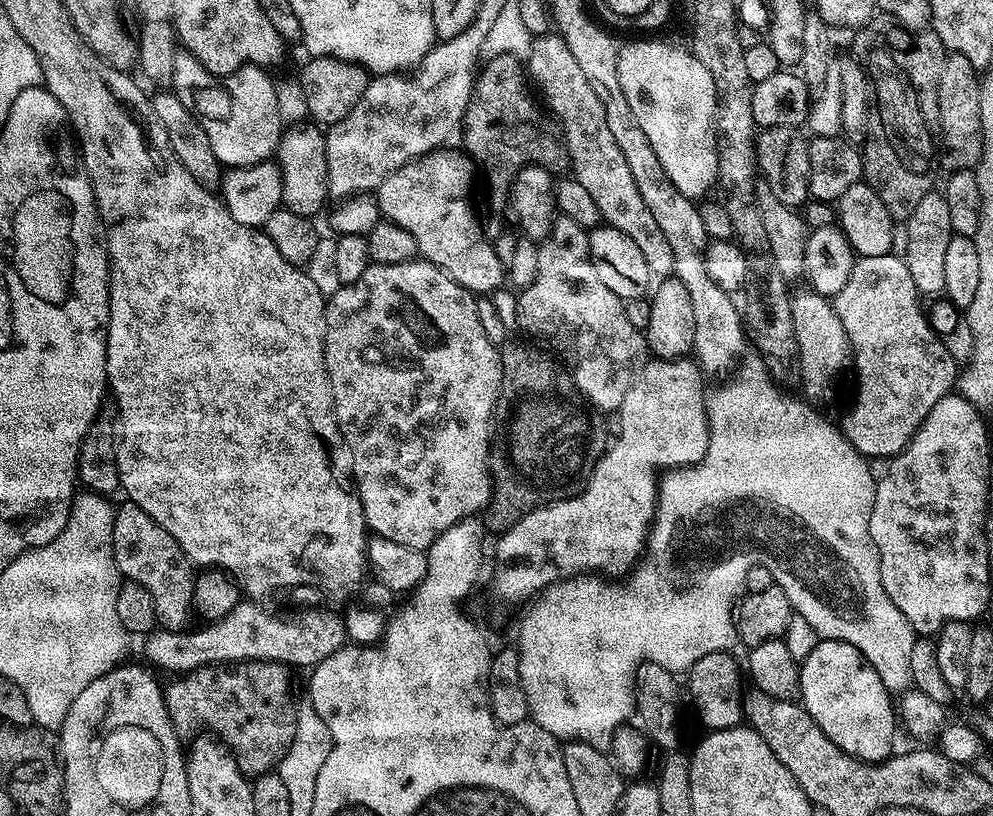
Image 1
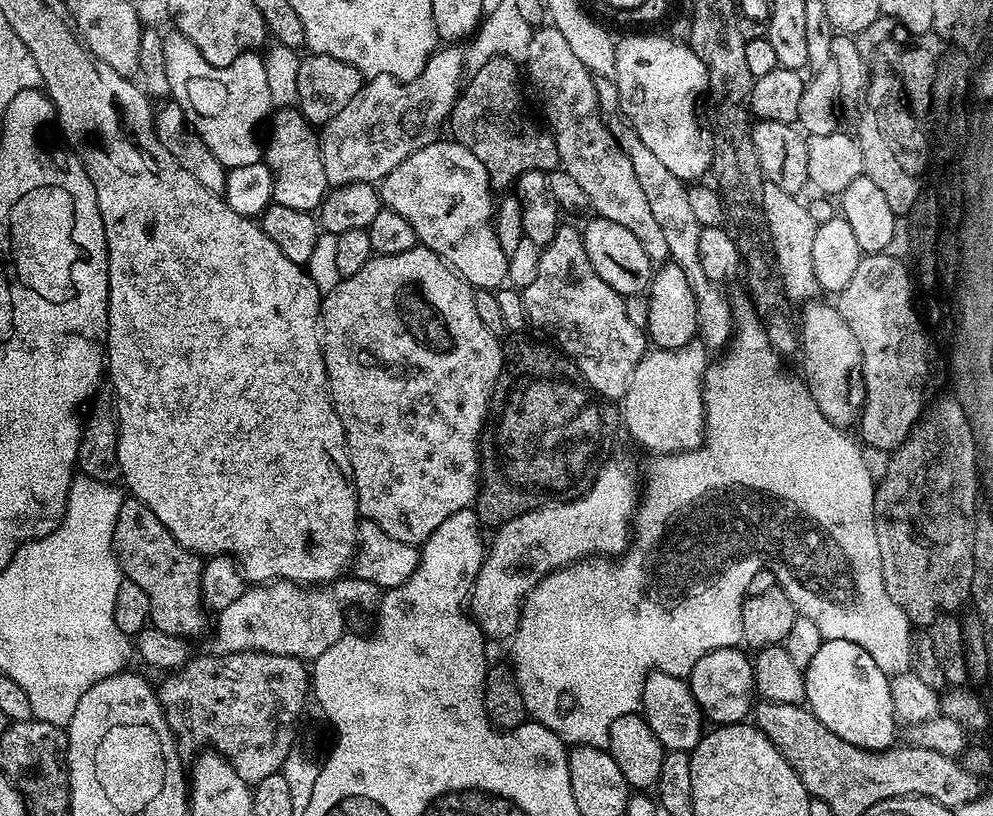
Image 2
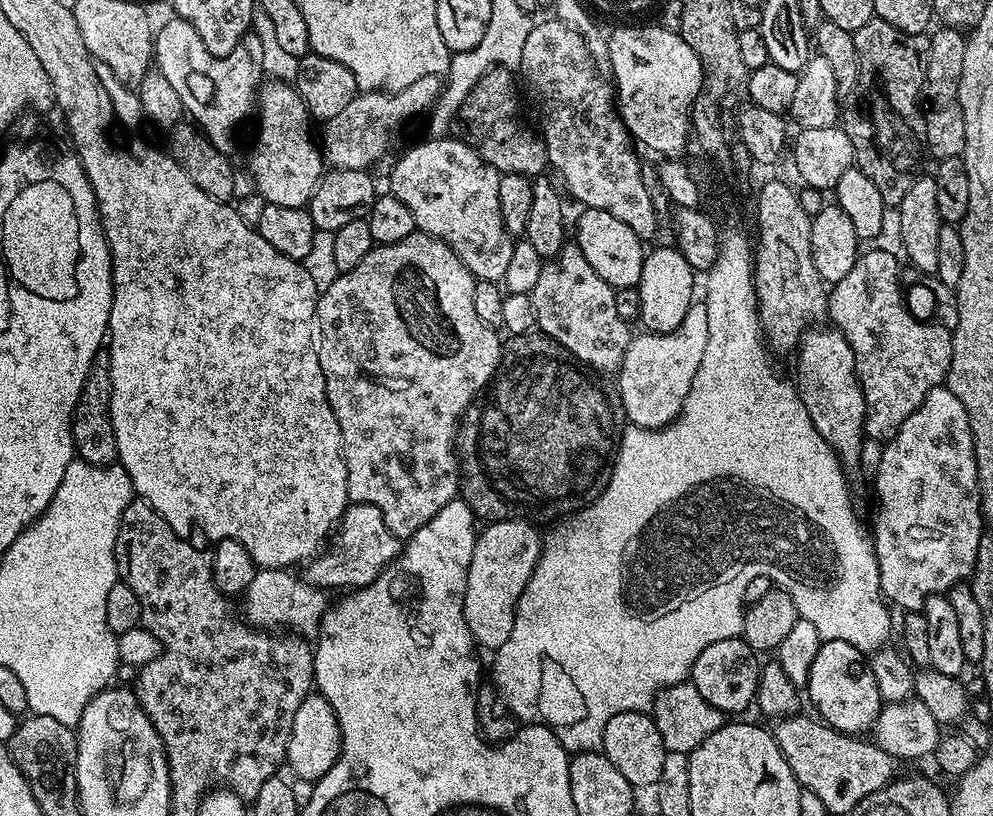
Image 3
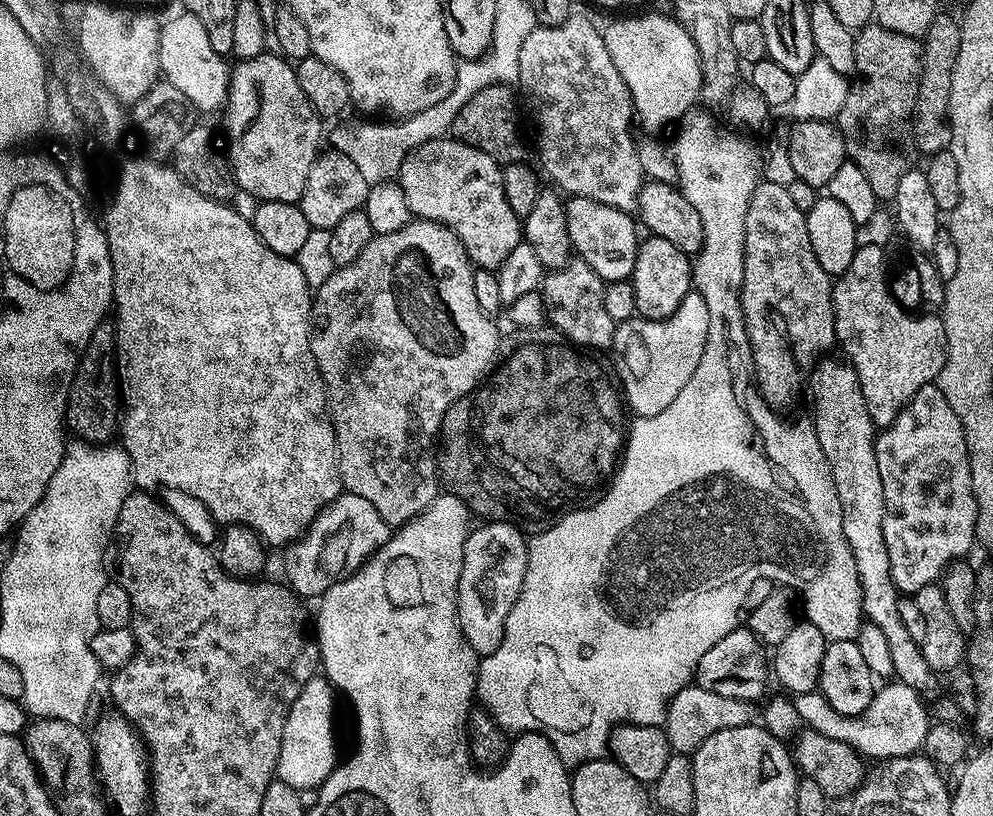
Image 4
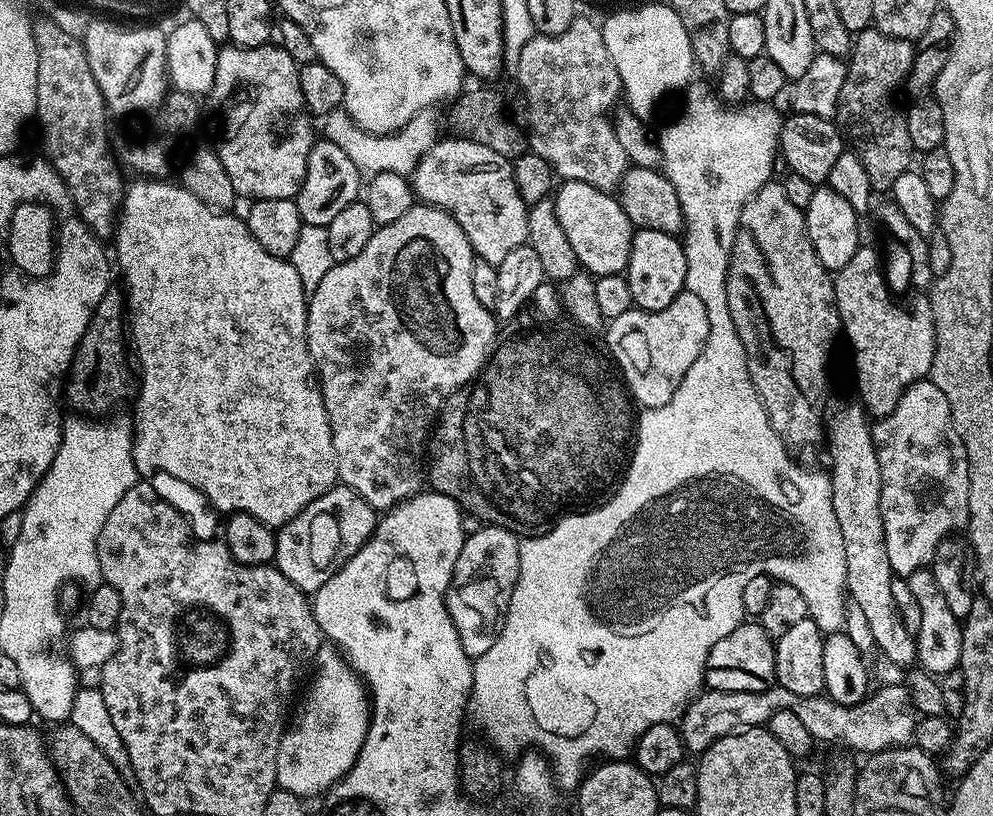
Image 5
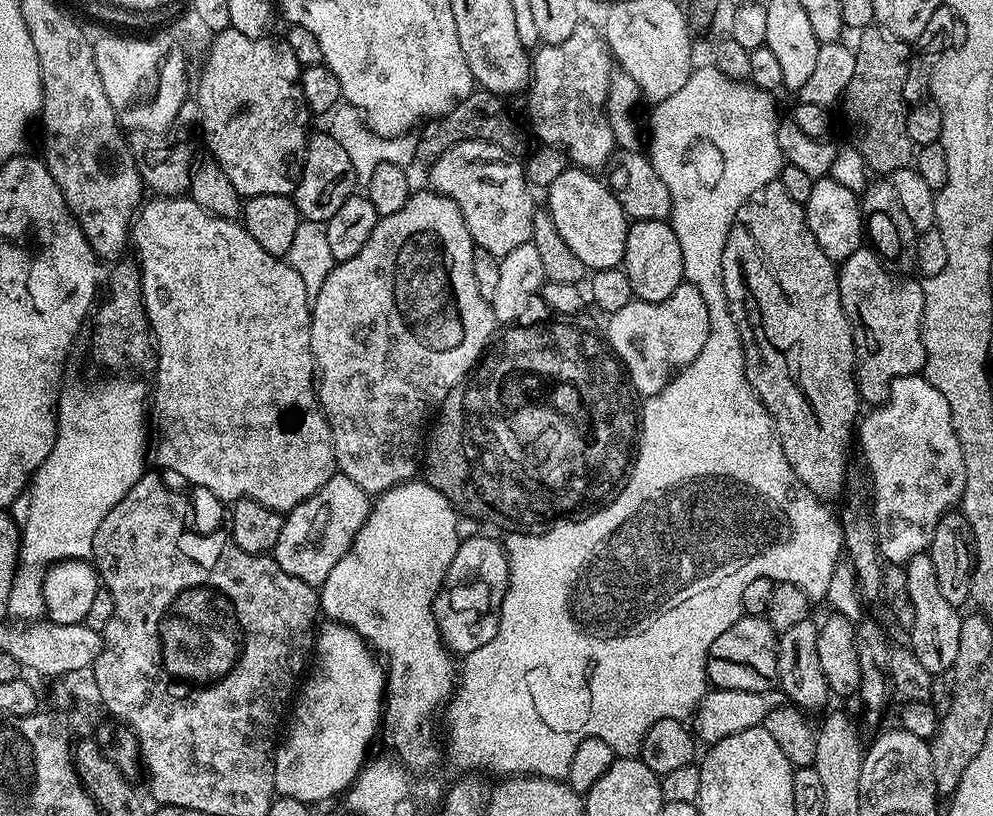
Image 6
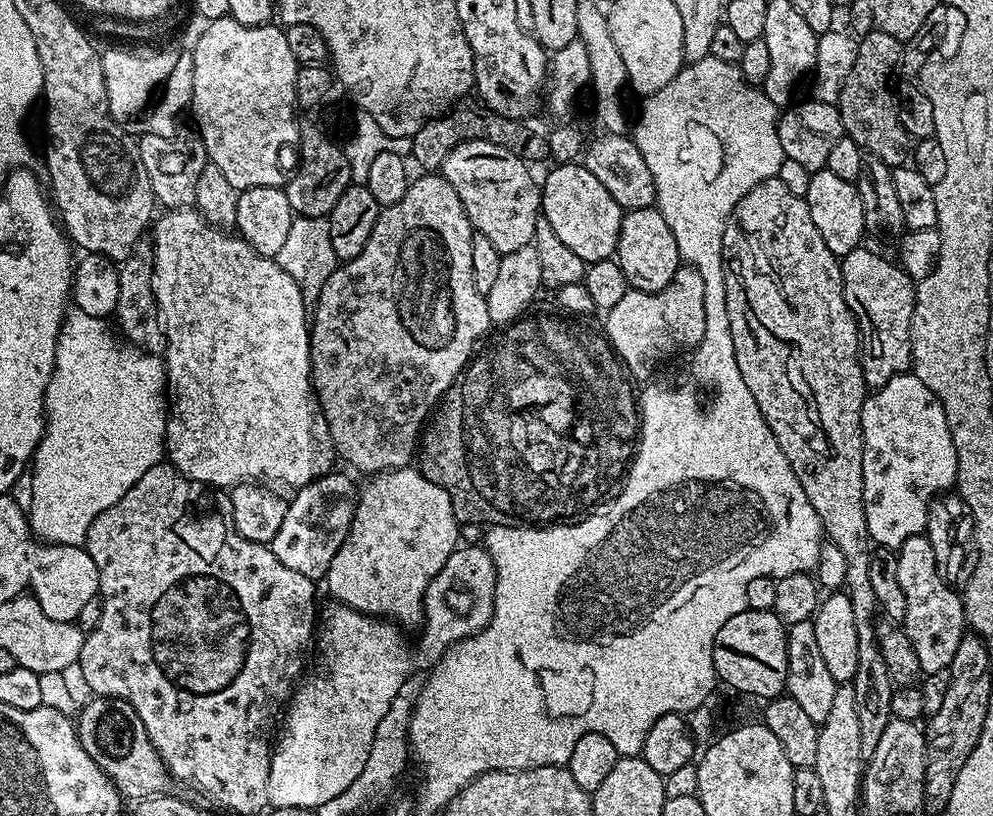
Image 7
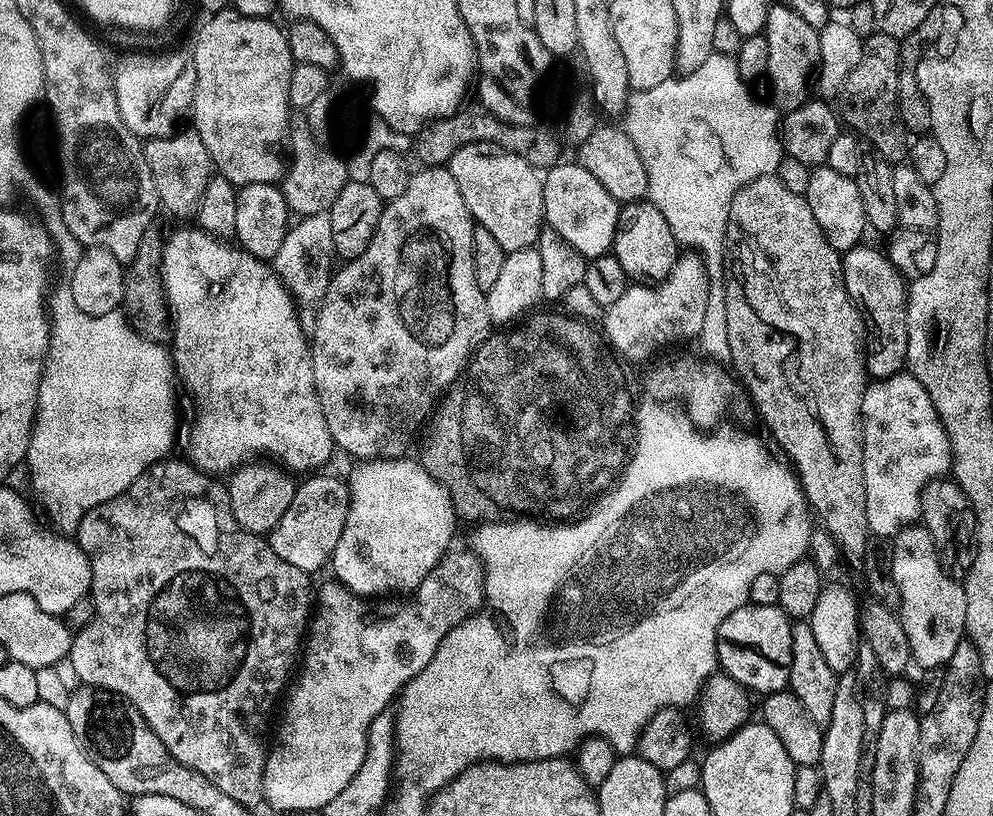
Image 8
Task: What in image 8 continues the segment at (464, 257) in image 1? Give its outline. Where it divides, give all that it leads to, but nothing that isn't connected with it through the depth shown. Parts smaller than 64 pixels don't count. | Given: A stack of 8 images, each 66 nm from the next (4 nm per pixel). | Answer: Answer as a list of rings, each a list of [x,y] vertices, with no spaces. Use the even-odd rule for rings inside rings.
[[[471,144],[470,146],[462,146],[462,150],[458,150],[458,154],[454,154],[449,160],[446,167],[450,170],[450,174],[454,174],[454,182],[458,182],[458,190],[462,190],[462,198],[466,198],[466,206],[468,212],[472,216],[473,221],[479,227],[490,230],[490,235],[498,241],[498,246],[502,246],[505,254],[514,250],[522,250],[523,248],[531,248],[539,241],[540,233],[545,227],[544,222],[544,182],[541,173],[537,169],[520,158],[517,154],[508,153],[506,150],[494,146],[493,144]]]

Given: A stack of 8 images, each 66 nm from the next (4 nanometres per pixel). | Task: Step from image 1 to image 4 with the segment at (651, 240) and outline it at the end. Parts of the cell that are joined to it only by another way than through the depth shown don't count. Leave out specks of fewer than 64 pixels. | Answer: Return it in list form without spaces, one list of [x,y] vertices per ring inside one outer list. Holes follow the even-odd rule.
[[[578,12],[569,13],[560,24],[537,25],[522,42],[518,70],[517,85],[523,92],[520,98],[534,124],[540,162],[545,172],[555,180],[553,183],[571,197],[593,198],[603,205],[633,213],[637,194],[644,183],[636,140],[629,132],[635,108],[629,88],[606,48],[601,29]]]

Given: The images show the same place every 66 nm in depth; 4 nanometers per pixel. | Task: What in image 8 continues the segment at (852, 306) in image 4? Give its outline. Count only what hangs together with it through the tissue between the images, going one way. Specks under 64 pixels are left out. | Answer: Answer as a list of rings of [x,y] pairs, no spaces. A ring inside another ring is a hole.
[[[861,242],[842,256],[844,285],[864,317],[866,372],[869,377],[893,376],[908,359],[908,294],[906,281],[887,255]]]

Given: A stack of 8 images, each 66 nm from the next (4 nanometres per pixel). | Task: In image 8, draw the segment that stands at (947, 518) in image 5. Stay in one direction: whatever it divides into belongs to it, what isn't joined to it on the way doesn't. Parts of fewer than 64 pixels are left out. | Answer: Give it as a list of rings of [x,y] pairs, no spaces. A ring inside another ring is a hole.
[[[907,370],[893,376],[873,379],[864,389],[862,398],[864,419],[864,448],[858,454],[858,470],[865,479],[866,522],[874,536],[895,537],[897,532],[920,520],[920,495],[929,481],[943,477],[952,467],[952,451],[946,430],[940,421],[930,394]]]

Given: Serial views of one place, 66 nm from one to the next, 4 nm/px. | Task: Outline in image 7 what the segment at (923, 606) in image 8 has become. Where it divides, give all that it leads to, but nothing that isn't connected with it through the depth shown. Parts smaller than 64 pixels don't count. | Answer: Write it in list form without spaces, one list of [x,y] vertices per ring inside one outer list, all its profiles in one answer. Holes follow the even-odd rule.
[[[921,534],[914,538],[906,538],[896,552],[898,562],[898,582],[902,585],[902,594],[906,594],[906,618],[902,621],[902,629],[918,656],[921,673],[940,672],[951,668],[954,650],[958,650],[958,642],[966,634],[966,621],[964,619],[964,601],[961,593],[940,577],[938,562],[934,558],[934,546],[930,546],[927,535]]]

